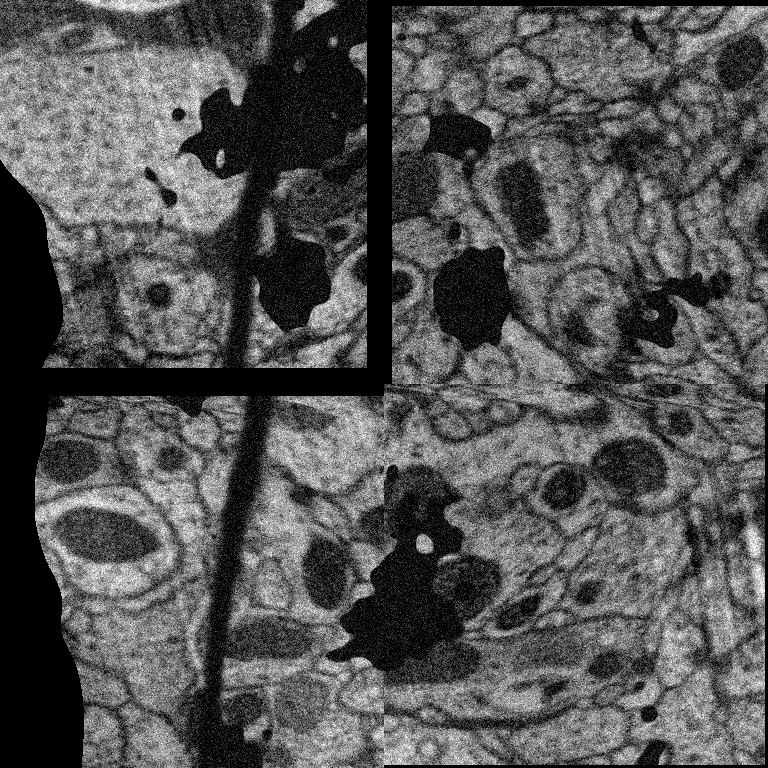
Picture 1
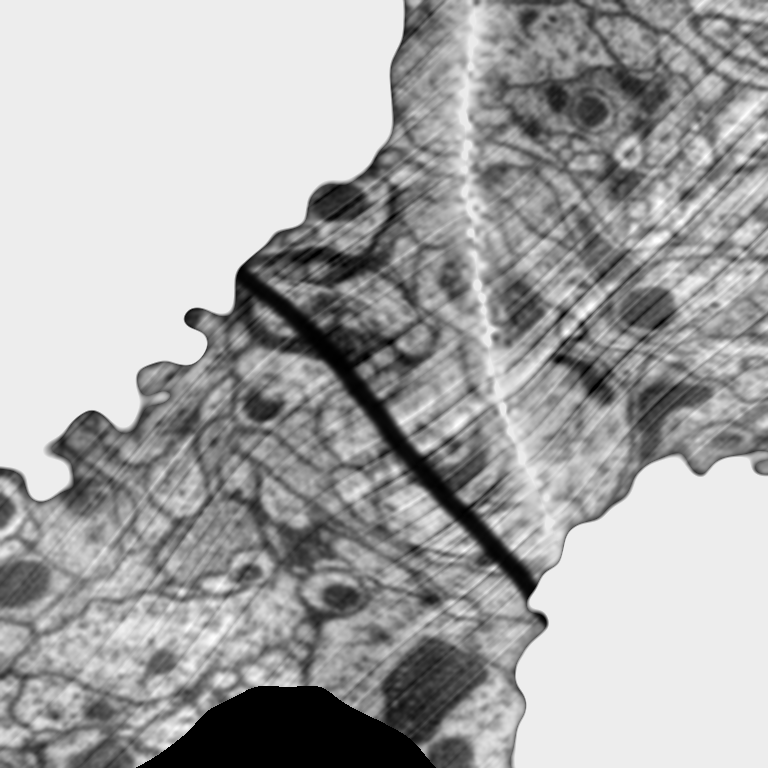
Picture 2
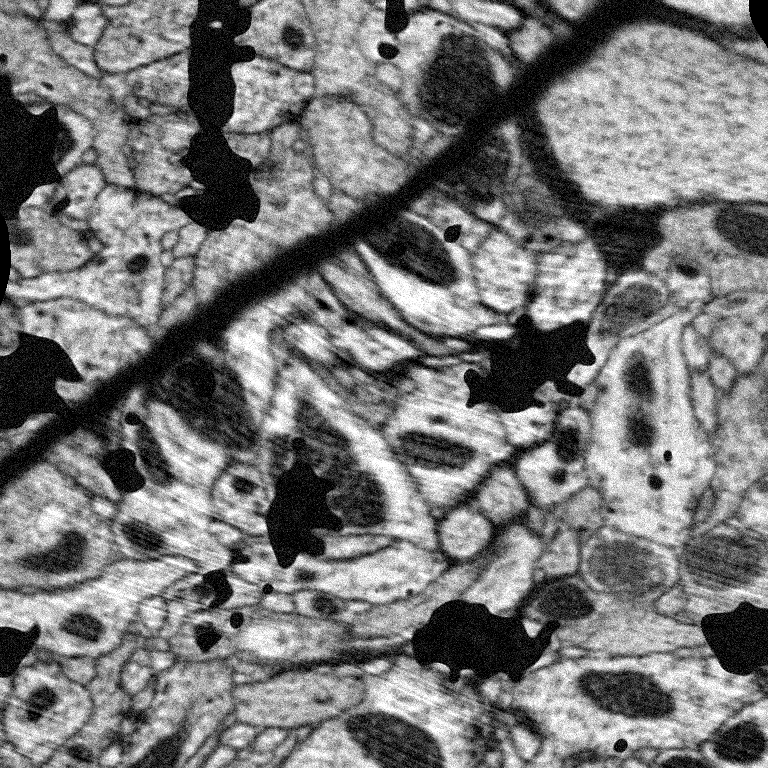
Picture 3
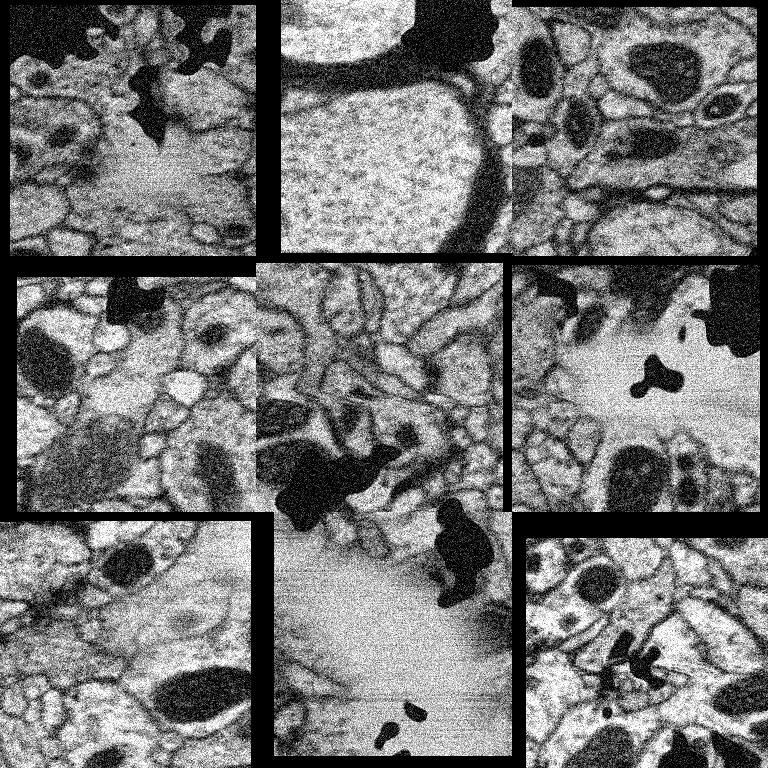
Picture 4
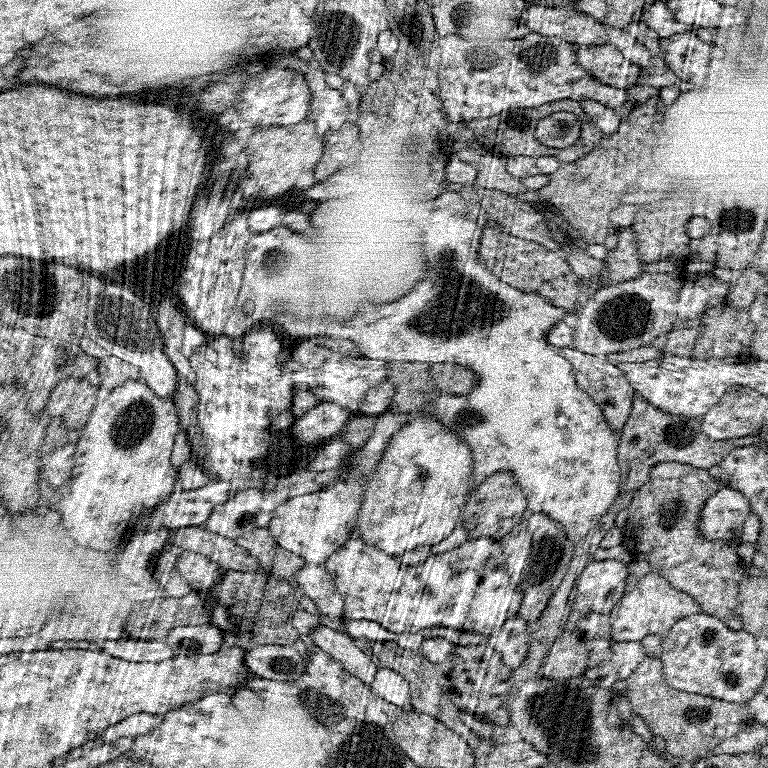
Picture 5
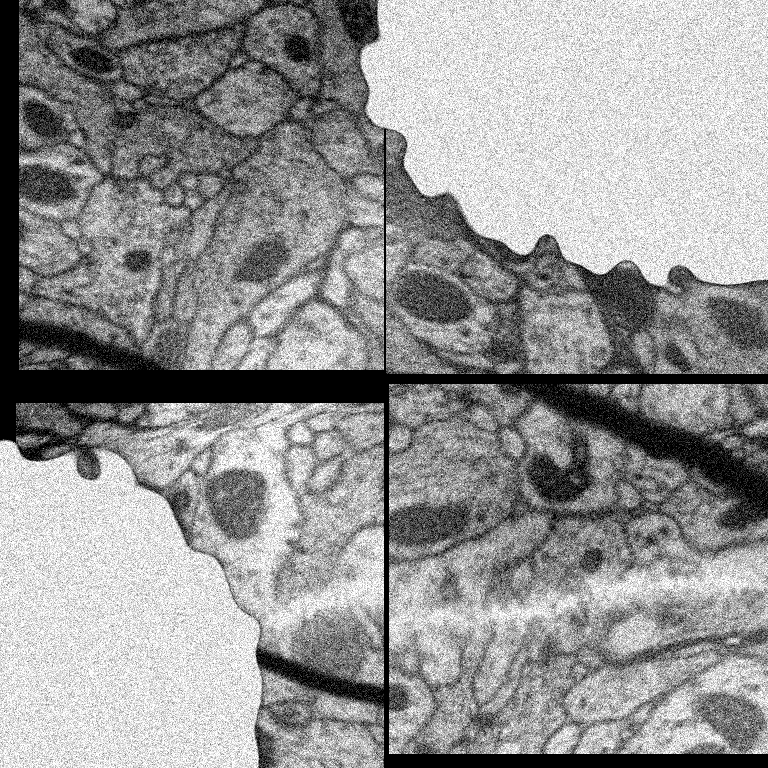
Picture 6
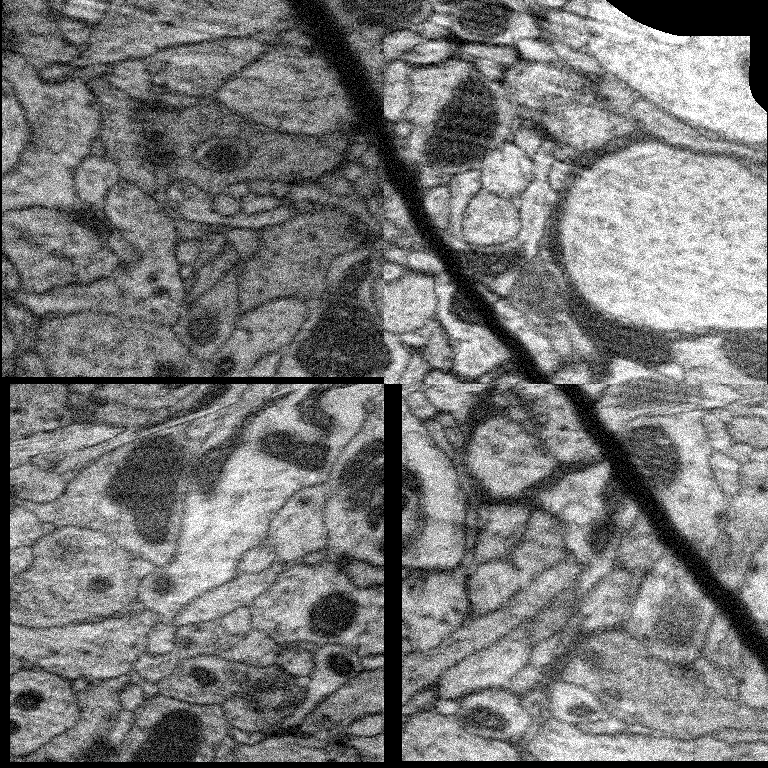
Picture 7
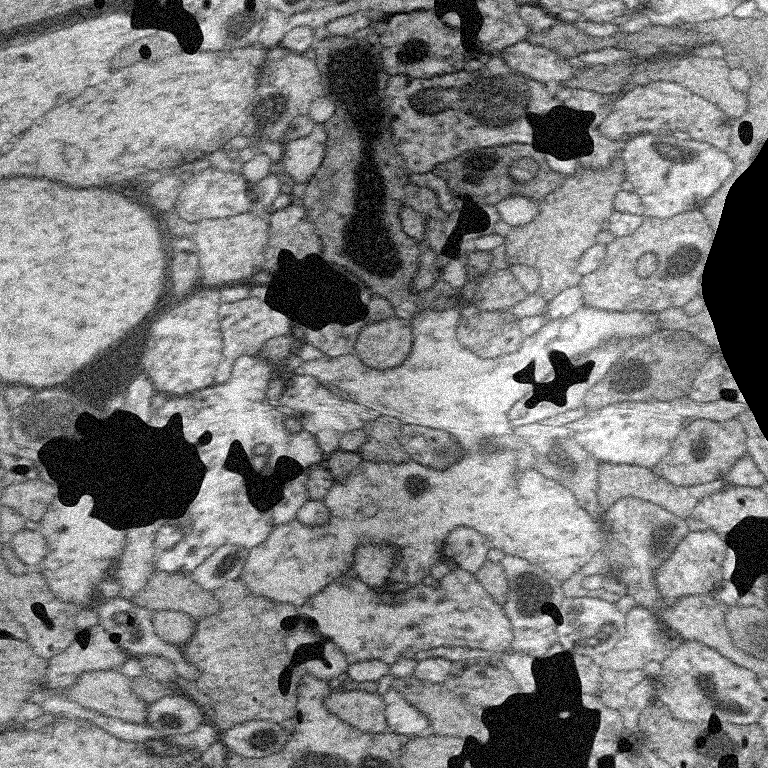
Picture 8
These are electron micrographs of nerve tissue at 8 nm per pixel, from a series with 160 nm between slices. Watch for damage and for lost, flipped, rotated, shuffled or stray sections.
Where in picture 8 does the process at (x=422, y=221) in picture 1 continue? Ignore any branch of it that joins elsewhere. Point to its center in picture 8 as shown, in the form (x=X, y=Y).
(x=383, y=345)

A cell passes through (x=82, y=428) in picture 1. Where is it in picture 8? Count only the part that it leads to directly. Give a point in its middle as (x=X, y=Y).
(x=29, y=499)

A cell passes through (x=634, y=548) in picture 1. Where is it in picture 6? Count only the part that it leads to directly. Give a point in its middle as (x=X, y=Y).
(x=571, y=551)

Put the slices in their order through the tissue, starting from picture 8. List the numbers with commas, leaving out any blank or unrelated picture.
8, 5, 2, 7, 3, 6, 4, 1

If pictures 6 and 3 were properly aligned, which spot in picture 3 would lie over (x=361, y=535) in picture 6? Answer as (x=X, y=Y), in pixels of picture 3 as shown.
(x=767, y=470)

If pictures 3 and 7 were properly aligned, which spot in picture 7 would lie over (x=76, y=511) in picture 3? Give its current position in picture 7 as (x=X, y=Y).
(x=109, y=562)

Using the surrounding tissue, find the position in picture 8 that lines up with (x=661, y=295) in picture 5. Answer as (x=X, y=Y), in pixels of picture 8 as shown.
(x=610, y=340)

